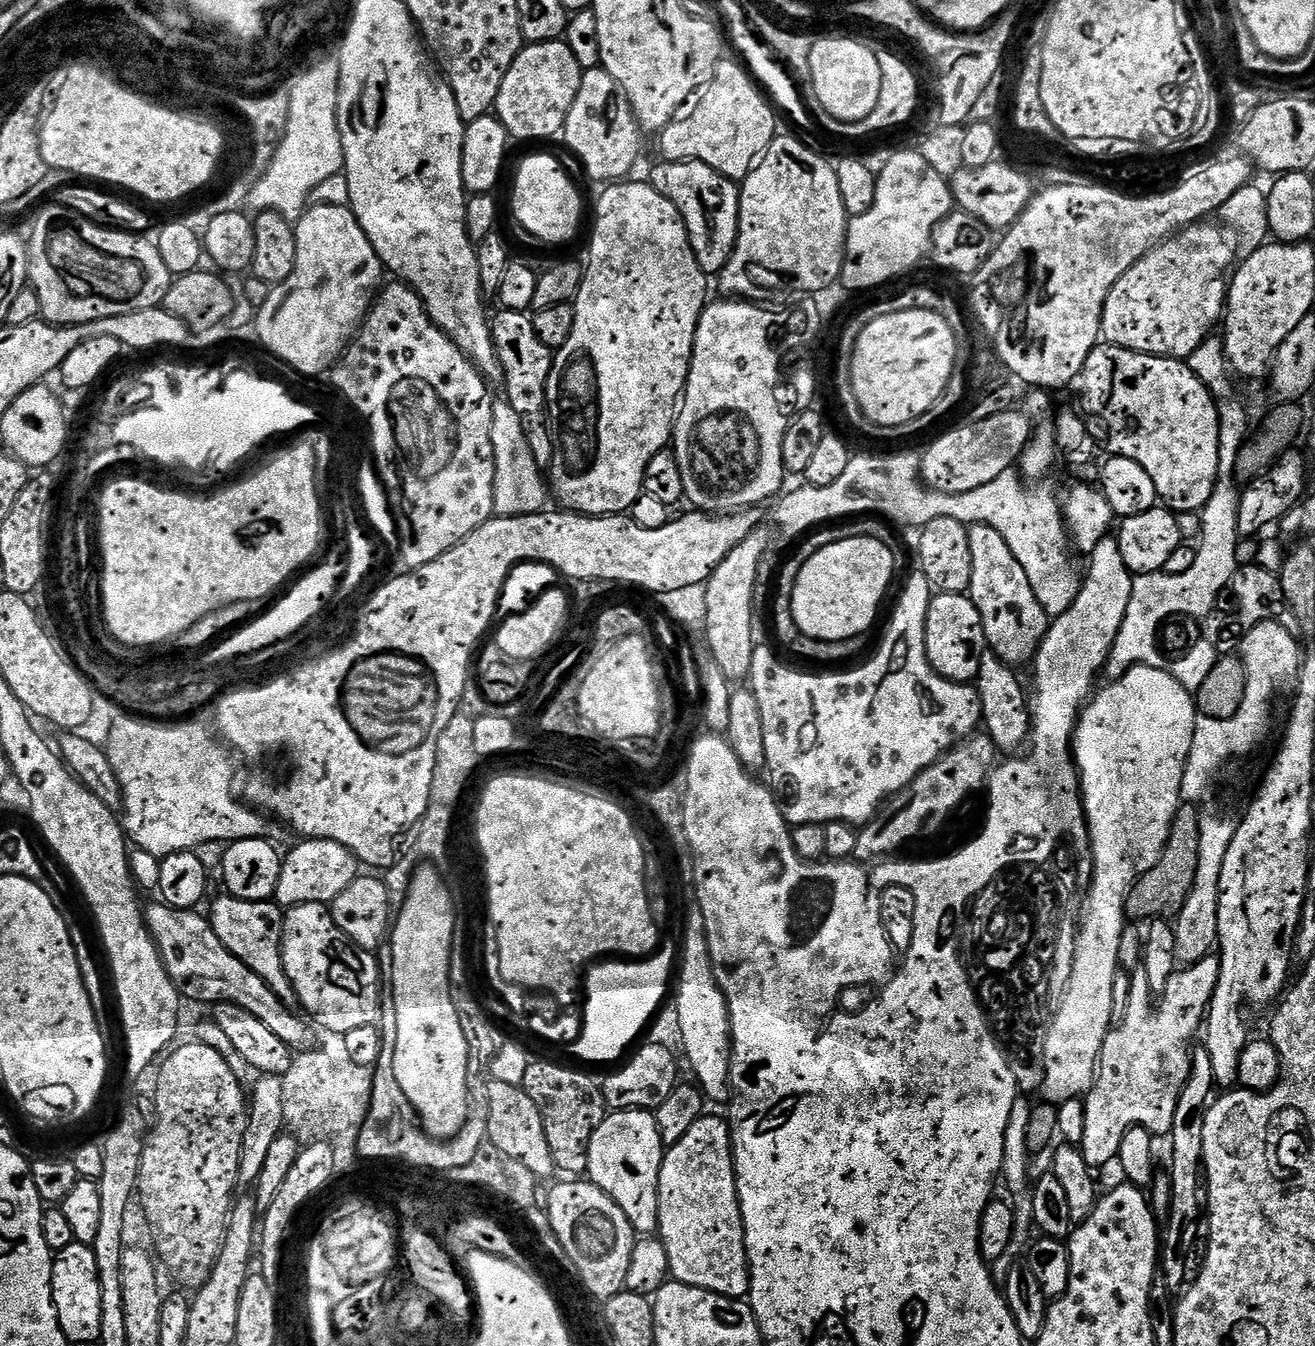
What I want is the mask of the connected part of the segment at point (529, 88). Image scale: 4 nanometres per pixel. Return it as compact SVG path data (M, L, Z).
M563 39L521 48L518 58L514 58L514 66L506 70L494 109L509 137L513 141L559 137L564 131L566 114L570 114L570 106L574 106L574 98L578 98L578 86L582 86L584 71Z

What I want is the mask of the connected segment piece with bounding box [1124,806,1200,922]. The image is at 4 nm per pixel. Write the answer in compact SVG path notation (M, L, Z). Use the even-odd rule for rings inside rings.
M1184 806L1172 819L1172 829L1158 862L1145 876L1140 877L1130 890L1124 907L1125 917L1132 922L1151 922L1161 918L1179 916L1190 890L1194 886L1194 874L1198 870L1198 838L1200 822L1195 807Z

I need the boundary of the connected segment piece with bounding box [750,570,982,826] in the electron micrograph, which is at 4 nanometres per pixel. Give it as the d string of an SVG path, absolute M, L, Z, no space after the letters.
M919 570L913 571L913 576L904 584L900 597L896 600L896 609L892 612L892 621L888 624L888 633L880 644L876 653L871 653L872 660L865 659L861 668L853 672L840 672L844 670L832 670L829 676L811 676L808 672L795 672L784 664L776 661L776 656L770 649L758 646L752 651L752 670L750 673L750 687L754 698L758 698L758 710L762 710L762 735L766 738L766 776L772 779L771 791L776 798L776 804L780 807L780 813L789 826L798 824L823 824L827 826L835 820L845 820L849 826L863 826L880 811L882 805L889 798L901 792L901 790L926 766L940 759L944 753L949 752L961 740L973 735L981 727L980 699L972 684L956 684L953 680L945 680L932 670L932 663L928 661L926 654L926 642L924 641L924 623L928 607L932 601L934 589L928 579Z

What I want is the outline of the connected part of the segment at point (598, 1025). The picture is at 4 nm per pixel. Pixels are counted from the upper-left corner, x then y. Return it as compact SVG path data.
M661 950L657 960L652 960L652 964L644 964L644 968L604 968L604 972L596 972L596 976L592 976L592 1004L588 1004L588 1032L584 1034L584 1040L578 1041L580 1052L575 1059L588 1064L608 1064L616 1059L619 1061L619 1056L624 1051L627 1053L637 1043L635 1040L639 1038L640 1031L651 1020L653 1023L654 1017L661 1011L665 1003L664 995L667 992L669 995L670 992L668 975L671 972L673 975L674 960L672 964L672 956L668 950Z

